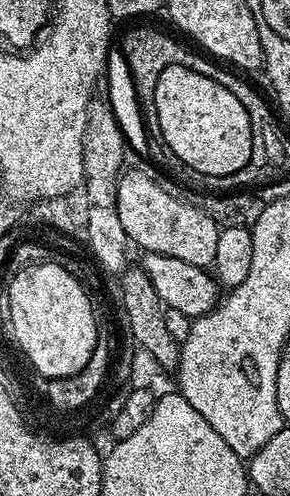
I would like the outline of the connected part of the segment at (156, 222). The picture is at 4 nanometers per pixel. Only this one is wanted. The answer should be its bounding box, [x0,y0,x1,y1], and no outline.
[117,169,222,267]

